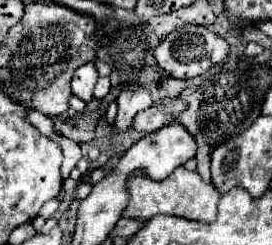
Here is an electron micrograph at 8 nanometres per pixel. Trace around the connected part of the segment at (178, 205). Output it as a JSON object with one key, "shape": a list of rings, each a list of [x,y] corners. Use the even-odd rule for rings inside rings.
{"shape":[[[179,167],[177,171],[173,171],[173,175],[169,175],[163,181],[153,181],[149,177],[137,175],[129,181],[129,193],[131,193],[131,201],[123,211],[123,217],[151,219],[157,213],[165,213],[191,221],[203,221],[203,223],[209,223],[217,217],[217,201],[221,197],[221,193],[213,187],[213,183],[203,181],[199,173],[187,171],[185,167]]]}

